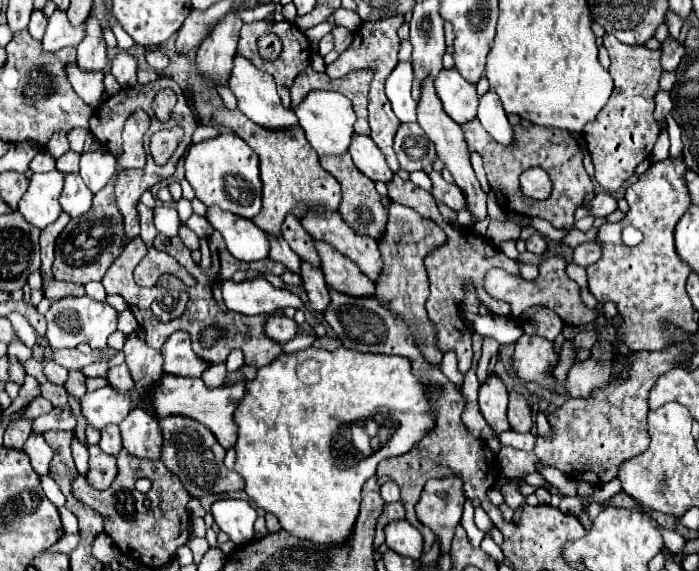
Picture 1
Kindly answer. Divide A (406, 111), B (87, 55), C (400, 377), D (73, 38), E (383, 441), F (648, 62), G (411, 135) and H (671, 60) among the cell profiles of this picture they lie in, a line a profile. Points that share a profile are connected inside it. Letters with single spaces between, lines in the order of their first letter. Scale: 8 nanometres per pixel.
A
B
C E
D
F
G
H

